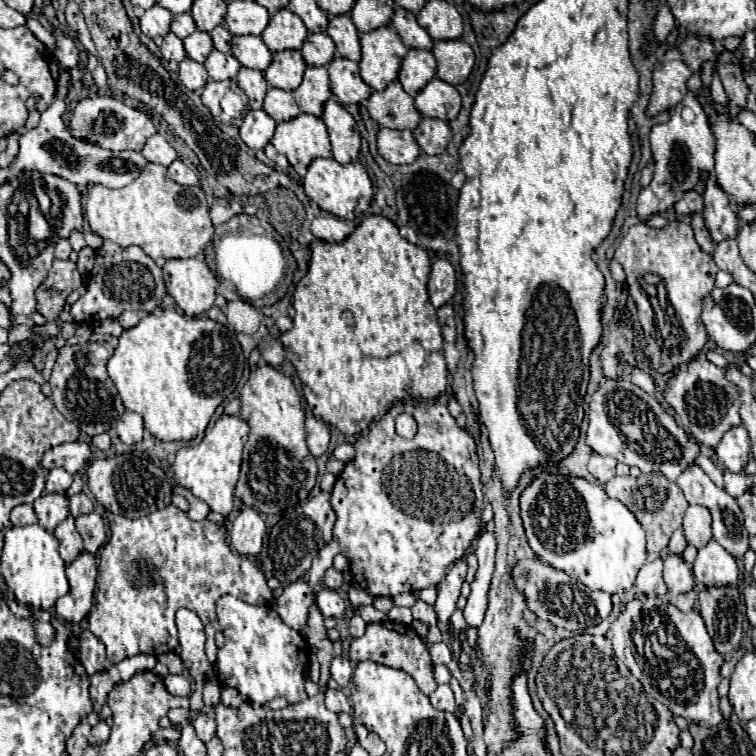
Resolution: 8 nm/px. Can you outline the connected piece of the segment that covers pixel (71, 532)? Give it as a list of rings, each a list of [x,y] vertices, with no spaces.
[[[71,515],[63,523],[57,525],[55,537],[59,539],[59,553],[61,553],[63,561],[65,561],[65,565],[71,565],[75,561],[75,557],[85,551],[83,537],[75,529],[75,519]]]

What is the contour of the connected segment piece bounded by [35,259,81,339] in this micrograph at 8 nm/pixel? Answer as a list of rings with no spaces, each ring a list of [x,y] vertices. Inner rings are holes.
[[[53,261],[53,267],[47,275],[47,279],[35,289],[37,299],[37,313],[41,313],[47,323],[35,325],[35,335],[43,339],[57,337],[59,333],[59,315],[67,301],[67,297],[81,287],[81,275],[77,271],[77,265],[73,261]]]

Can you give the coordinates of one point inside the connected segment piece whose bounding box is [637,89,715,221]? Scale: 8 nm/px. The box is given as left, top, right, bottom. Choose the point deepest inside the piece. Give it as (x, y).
(683, 152)

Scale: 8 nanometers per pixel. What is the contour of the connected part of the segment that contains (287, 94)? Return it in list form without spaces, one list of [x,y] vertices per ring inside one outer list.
[[[269,87],[263,109],[265,109],[277,123],[291,121],[291,119],[295,119],[295,117],[301,113],[301,109],[297,107],[297,103],[295,103],[295,99],[293,99],[293,93],[291,93],[291,91],[281,91],[281,89],[275,89],[275,87]]]

